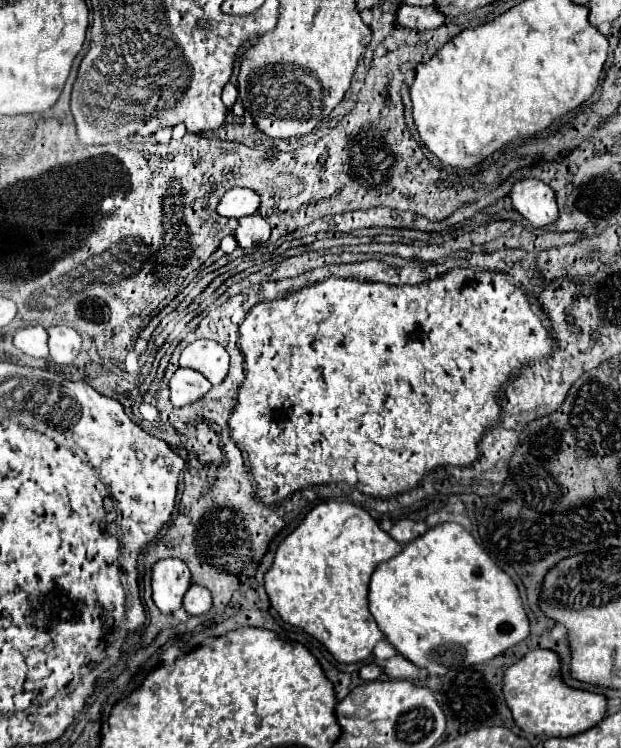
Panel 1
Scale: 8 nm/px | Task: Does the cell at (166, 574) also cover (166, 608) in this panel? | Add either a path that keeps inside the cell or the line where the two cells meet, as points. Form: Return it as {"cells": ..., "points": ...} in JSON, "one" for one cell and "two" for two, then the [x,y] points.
{"cells":"one","points":[[165,591]]}

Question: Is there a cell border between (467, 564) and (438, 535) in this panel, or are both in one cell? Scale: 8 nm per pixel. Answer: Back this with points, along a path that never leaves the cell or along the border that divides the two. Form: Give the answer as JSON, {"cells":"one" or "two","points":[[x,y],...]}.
{"cells":"one","points":[[442,566],[444,551]]}

